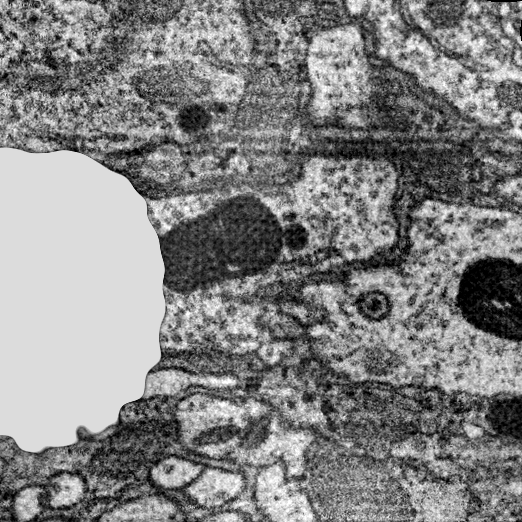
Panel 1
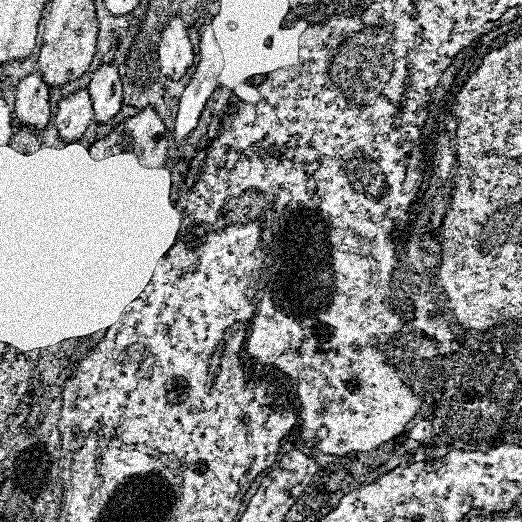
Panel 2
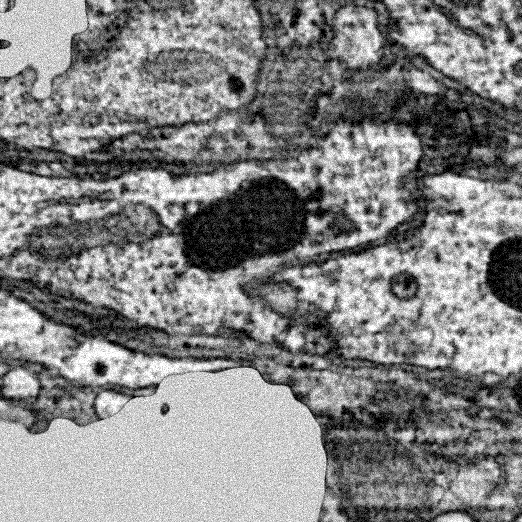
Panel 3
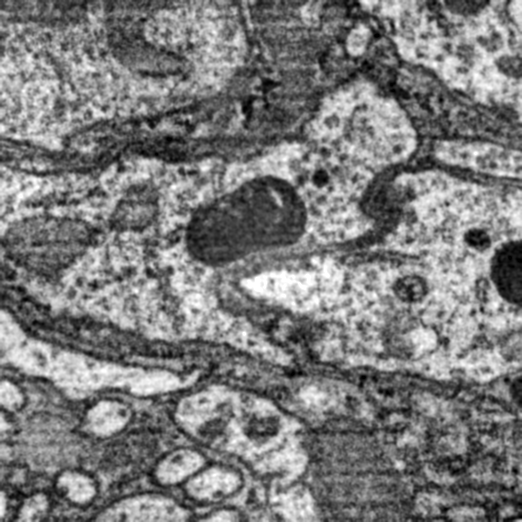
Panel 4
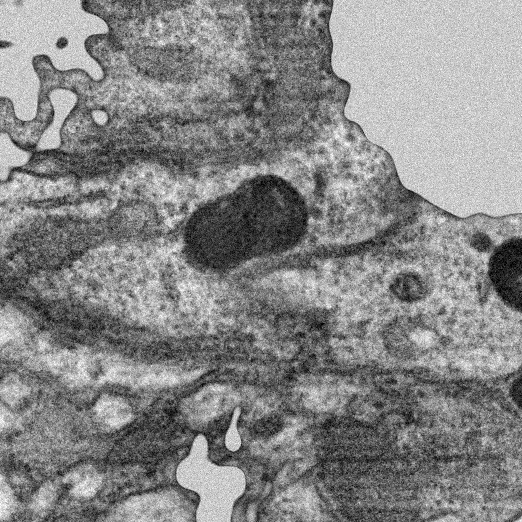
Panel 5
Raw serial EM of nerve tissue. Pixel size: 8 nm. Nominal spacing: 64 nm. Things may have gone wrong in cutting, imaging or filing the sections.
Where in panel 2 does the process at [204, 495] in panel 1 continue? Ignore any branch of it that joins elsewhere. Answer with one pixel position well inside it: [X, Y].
[73, 115]

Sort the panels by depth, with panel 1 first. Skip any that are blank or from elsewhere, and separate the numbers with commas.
1, 3, 5, 4, 2

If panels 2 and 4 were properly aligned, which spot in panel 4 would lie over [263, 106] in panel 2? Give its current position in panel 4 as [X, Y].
[118, 320]

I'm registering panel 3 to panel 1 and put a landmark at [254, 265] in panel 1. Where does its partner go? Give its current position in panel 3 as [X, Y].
[280, 246]

